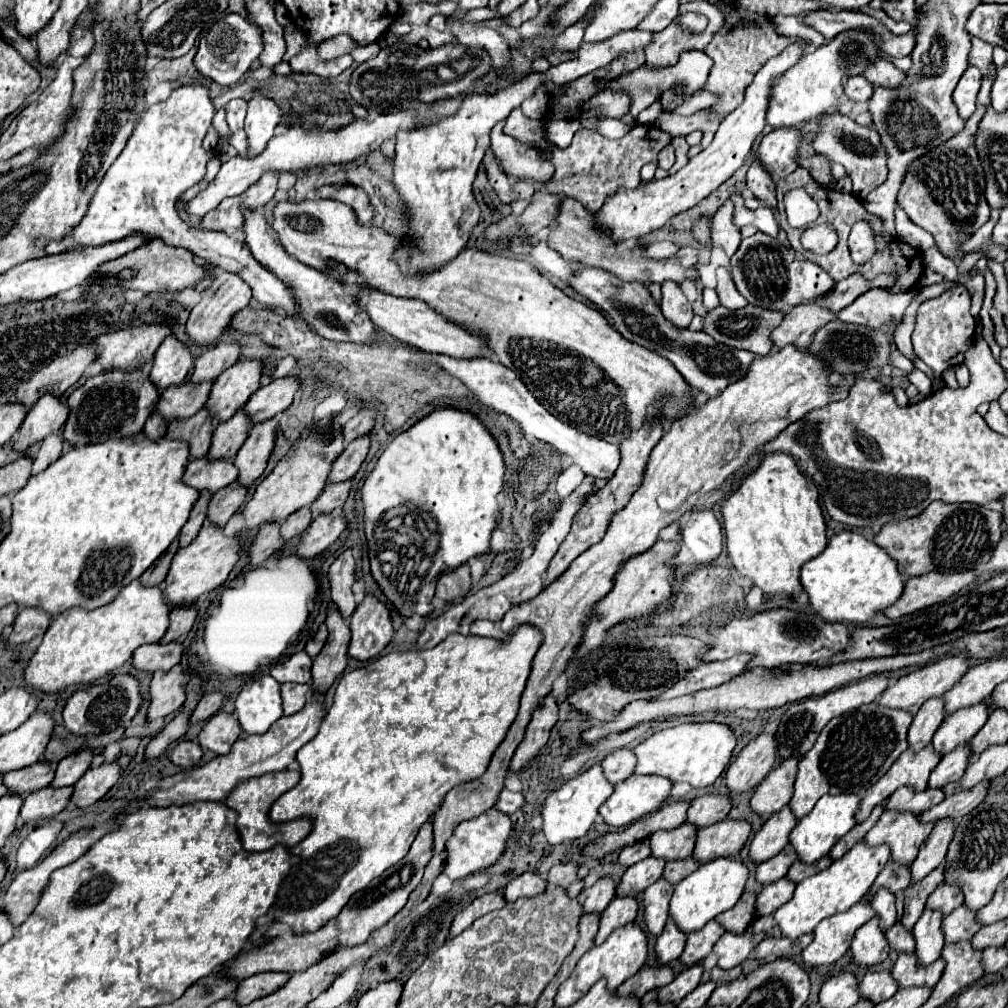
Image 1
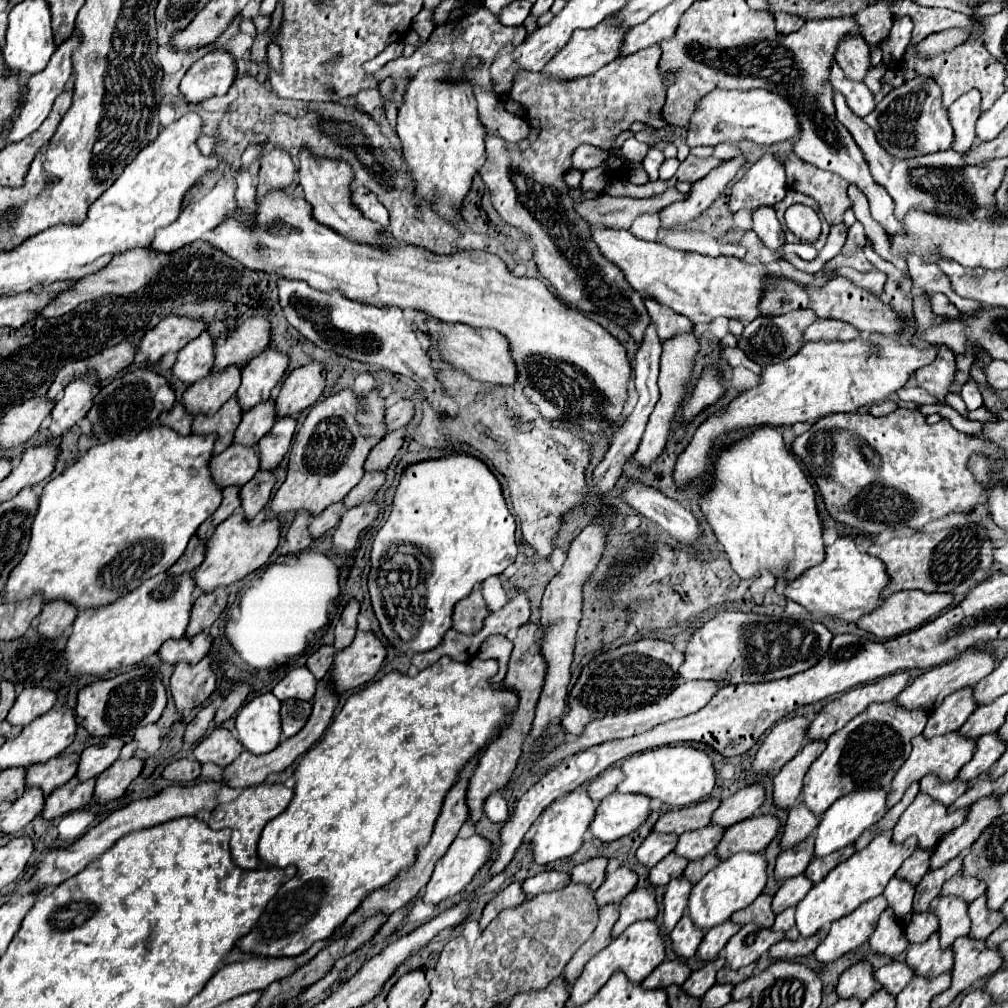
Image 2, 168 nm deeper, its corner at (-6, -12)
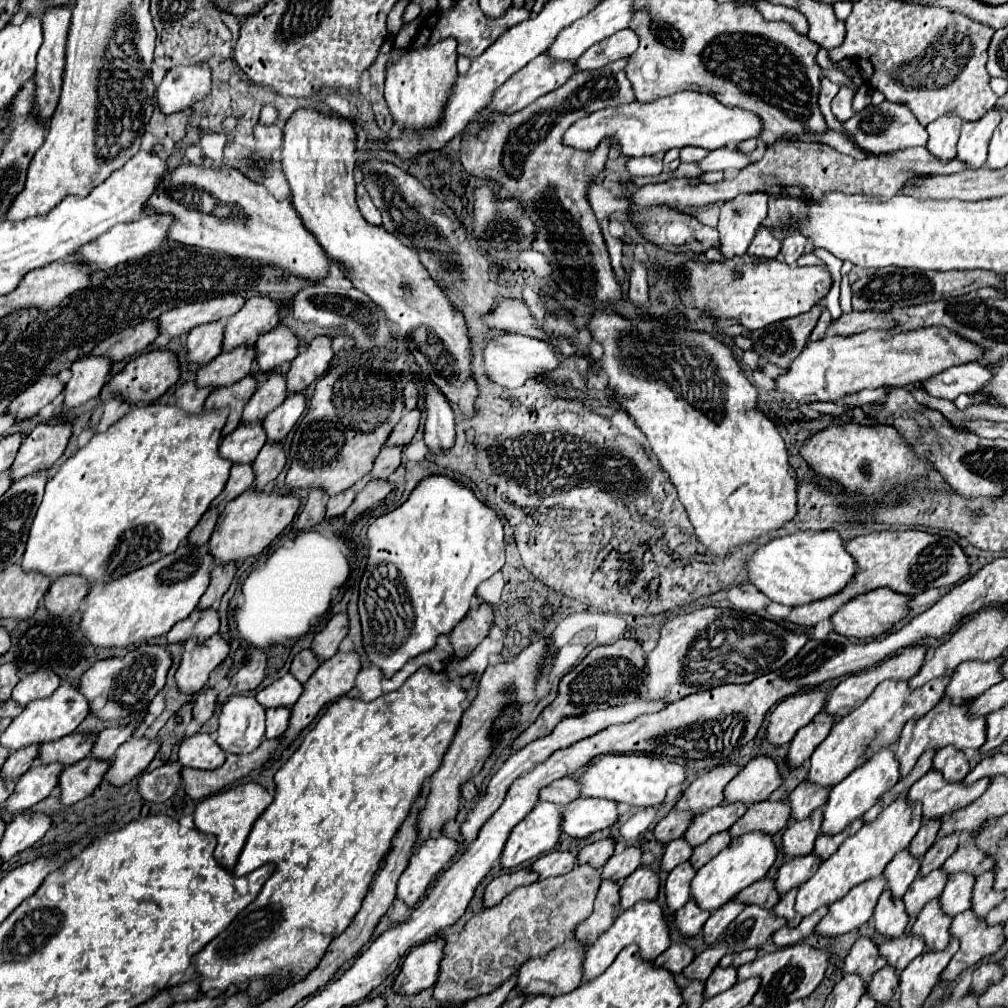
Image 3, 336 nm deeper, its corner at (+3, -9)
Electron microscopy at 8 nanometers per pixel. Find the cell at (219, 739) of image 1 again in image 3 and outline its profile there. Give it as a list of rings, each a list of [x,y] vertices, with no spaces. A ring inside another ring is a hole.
[[[195,734],[183,740],[179,748],[179,764],[195,770],[215,770],[223,764],[225,752],[209,734]]]

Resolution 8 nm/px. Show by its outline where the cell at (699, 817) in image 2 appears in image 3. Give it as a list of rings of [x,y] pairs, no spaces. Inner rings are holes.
[[[727,764],[701,774],[695,782],[687,786],[675,808],[691,810],[693,814],[703,814],[709,808],[719,806],[725,800],[723,796],[725,786],[739,774],[739,770],[741,770],[739,764]]]

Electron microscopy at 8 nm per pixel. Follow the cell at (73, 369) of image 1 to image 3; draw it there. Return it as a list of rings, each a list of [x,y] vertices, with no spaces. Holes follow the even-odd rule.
[[[147,320],[143,324],[137,324],[135,328],[125,328],[119,334],[109,336],[91,354],[111,356],[113,362],[119,362],[127,356],[133,356],[135,352],[145,350],[149,344],[155,342],[157,336],[159,336],[159,320]]]

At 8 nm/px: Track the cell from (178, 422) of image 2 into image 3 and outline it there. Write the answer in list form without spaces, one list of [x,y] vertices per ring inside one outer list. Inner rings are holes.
[[[193,380],[191,382],[185,382],[181,384],[177,390],[175,390],[175,406],[183,408],[185,412],[201,412],[203,410],[203,404],[207,400],[207,396],[211,394],[213,386],[197,386]]]

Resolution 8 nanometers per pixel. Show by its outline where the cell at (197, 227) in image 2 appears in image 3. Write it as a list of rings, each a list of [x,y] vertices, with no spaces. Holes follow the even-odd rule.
[[[141,214],[137,220],[127,222],[127,224],[117,224],[109,232],[105,232],[103,236],[83,244],[75,252],[73,260],[79,262],[79,264],[85,264],[89,270],[113,268],[117,264],[123,264],[127,260],[135,260],[135,258],[145,256],[147,252],[159,248],[159,244],[167,240],[167,228],[169,226],[171,226],[171,216],[147,216],[147,214]]]

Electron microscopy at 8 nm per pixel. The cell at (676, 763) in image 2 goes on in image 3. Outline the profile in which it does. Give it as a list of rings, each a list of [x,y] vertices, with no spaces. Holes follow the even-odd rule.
[[[605,754],[591,762],[579,776],[581,796],[585,798],[607,798],[613,802],[623,802],[629,806],[657,806],[665,800],[665,794],[671,786],[677,786],[685,780],[685,768],[675,762],[663,762],[645,754]]]

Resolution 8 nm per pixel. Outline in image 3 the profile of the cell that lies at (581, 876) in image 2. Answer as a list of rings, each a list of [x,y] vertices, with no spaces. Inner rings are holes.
[[[605,838],[605,840],[599,840],[599,842],[593,842],[589,846],[585,846],[581,852],[579,852],[579,864],[595,864],[595,868],[601,868],[609,856],[613,854],[615,850],[615,840],[613,838]]]

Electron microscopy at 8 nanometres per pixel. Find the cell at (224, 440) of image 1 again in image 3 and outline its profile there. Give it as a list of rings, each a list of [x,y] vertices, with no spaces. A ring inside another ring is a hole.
[[[273,372],[253,394],[249,404],[243,410],[243,422],[255,422],[263,420],[267,412],[275,410],[283,400],[287,398],[287,382],[285,376],[279,372]]]

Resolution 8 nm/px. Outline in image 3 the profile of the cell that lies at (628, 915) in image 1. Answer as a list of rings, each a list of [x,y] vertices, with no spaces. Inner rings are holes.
[[[649,866],[637,868],[629,878],[621,884],[621,908],[627,910],[639,900],[655,900],[659,894],[661,878]]]

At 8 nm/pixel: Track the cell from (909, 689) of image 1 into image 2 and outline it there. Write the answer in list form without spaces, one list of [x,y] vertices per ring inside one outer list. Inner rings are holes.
[[[964,651],[960,657],[956,657],[954,661],[948,661],[946,665],[938,665],[934,669],[930,669],[928,673],[916,677],[898,697],[896,701],[900,703],[900,707],[914,711],[914,709],[924,709],[926,713],[932,713],[946,695],[956,693],[960,689],[966,687],[974,687],[980,679],[984,679],[990,671],[994,669],[994,657],[990,653],[982,653],[982,651]]]

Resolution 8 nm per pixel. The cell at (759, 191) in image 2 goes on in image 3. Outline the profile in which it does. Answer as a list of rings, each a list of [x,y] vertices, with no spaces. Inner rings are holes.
[[[767,194],[737,196],[721,206],[719,218],[719,250],[725,260],[743,256],[767,218]]]

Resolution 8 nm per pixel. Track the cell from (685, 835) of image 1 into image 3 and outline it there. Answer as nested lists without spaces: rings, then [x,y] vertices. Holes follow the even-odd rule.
[[[733,802],[733,804],[719,804],[703,812],[703,816],[695,816],[691,828],[685,832],[685,838],[691,846],[699,846],[707,842],[709,836],[731,828],[743,814],[747,812],[747,804]]]

